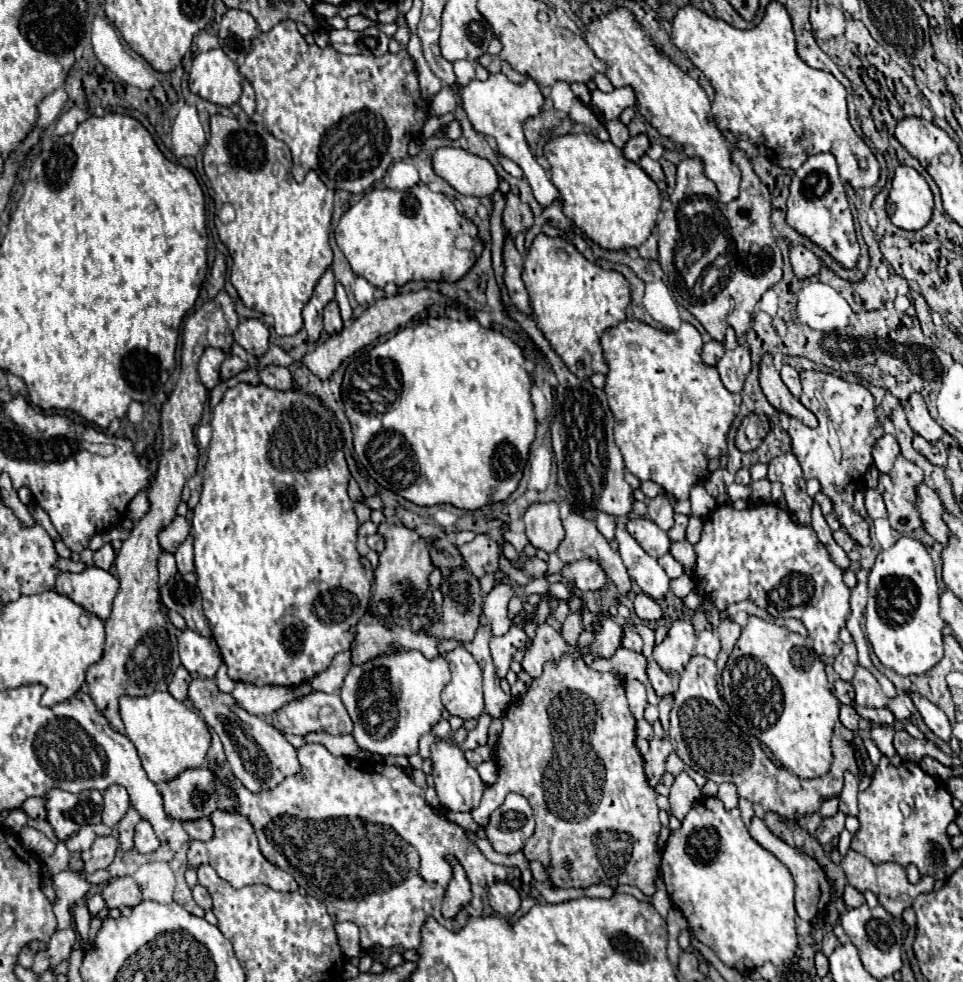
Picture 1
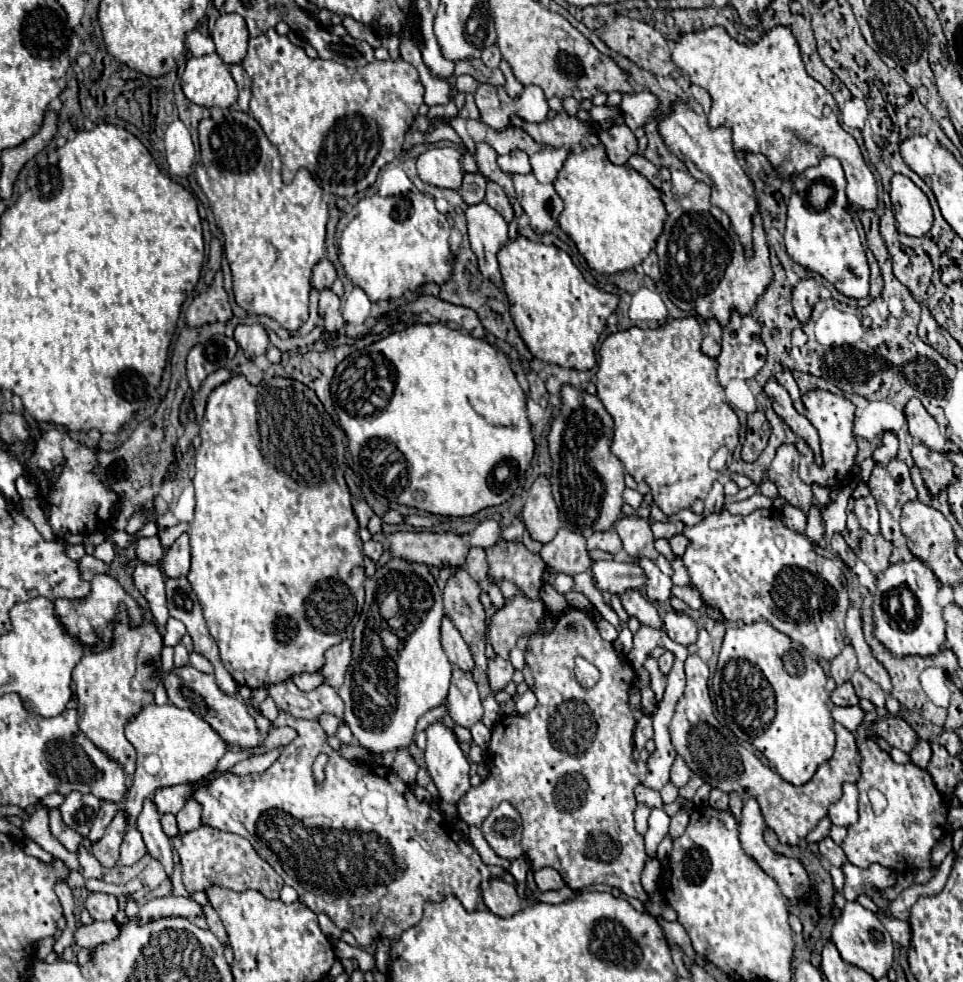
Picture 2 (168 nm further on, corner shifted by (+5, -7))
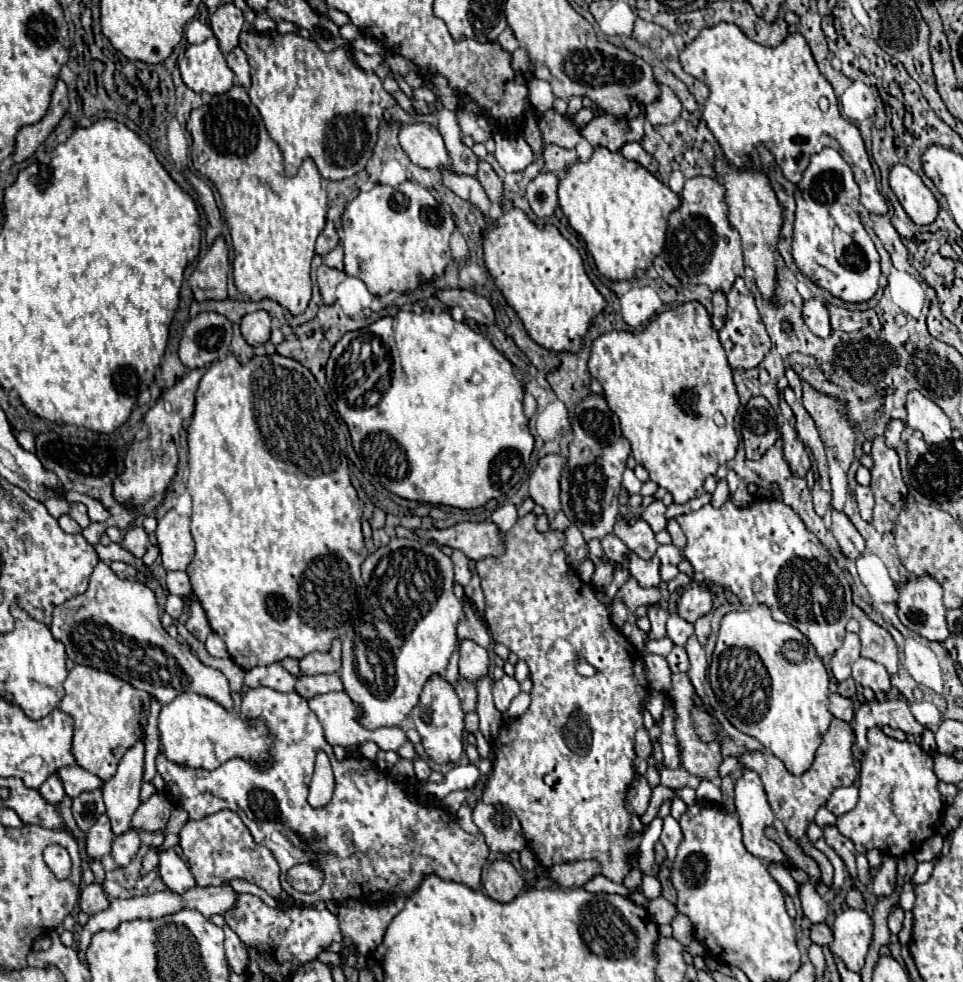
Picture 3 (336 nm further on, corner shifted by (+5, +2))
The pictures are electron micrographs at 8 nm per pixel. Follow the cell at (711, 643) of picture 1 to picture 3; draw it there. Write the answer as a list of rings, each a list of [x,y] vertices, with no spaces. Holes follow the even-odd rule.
[[[701,616],[699,620],[695,620],[695,636],[697,636],[697,640],[699,640],[701,644],[705,644],[705,642],[707,642],[709,634],[711,634],[709,616]]]

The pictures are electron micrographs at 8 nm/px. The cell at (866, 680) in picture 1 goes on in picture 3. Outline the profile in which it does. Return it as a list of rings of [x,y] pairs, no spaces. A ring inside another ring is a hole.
[[[859,658],[853,664],[853,680],[863,688],[871,688],[875,692],[889,692],[891,680],[887,670],[869,658]]]

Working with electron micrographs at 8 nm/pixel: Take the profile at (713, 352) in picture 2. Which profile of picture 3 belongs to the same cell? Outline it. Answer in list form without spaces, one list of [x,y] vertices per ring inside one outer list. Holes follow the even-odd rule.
[[[715,292],[713,294],[713,316],[711,316],[715,330],[723,328],[725,318],[727,318],[727,298],[723,292]]]

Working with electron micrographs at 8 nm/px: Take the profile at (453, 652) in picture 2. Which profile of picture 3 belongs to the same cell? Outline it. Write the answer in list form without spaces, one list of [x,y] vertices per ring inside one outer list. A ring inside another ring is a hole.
[[[463,640],[459,646],[459,676],[469,680],[469,682],[477,682],[481,676],[485,676],[489,672],[489,656],[487,650],[477,646],[471,640]]]

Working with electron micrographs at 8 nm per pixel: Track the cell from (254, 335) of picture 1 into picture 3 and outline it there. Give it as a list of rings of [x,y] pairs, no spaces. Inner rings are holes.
[[[257,310],[253,314],[245,314],[241,318],[241,332],[247,344],[261,346],[271,336],[271,316],[265,310]]]

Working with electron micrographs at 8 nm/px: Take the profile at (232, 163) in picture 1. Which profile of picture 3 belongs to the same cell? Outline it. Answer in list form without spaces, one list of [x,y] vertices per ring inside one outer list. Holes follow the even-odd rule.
[[[241,84],[229,92],[213,96],[209,104],[195,108],[187,120],[187,132],[193,138],[191,162],[195,170],[209,178],[217,188],[223,204],[223,216],[231,230],[233,242],[233,280],[241,294],[251,300],[271,298],[289,308],[293,316],[305,312],[311,300],[311,258],[315,254],[315,240],[327,220],[327,192],[321,186],[321,176],[311,158],[303,160],[295,178],[283,174],[283,156],[279,146],[271,140],[259,110],[247,96]]]

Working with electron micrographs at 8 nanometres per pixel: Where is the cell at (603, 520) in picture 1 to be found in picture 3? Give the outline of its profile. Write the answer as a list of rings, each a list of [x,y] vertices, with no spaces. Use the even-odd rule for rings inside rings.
[[[607,534],[607,536],[601,540],[601,544],[603,544],[603,552],[605,552],[605,556],[607,556],[609,562],[621,564],[623,560],[627,560],[629,548],[627,548],[615,534]]]

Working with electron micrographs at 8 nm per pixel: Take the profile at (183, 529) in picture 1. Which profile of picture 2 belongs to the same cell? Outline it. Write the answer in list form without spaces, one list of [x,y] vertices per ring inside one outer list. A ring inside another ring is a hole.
[[[141,537],[137,541],[137,559],[141,559],[143,563],[149,563],[149,565],[157,565],[163,557],[165,557],[165,549],[159,541],[159,537]]]

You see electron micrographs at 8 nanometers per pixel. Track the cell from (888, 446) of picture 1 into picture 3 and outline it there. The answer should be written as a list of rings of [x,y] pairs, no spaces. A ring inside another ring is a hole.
[[[891,420],[887,424],[887,430],[885,430],[885,438],[887,438],[887,446],[889,448],[897,448],[899,442],[901,442],[901,436],[903,436],[903,430],[905,430],[905,424],[901,420]]]

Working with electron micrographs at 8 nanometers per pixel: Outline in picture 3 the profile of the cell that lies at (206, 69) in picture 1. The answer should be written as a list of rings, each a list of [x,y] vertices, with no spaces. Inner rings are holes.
[[[207,38],[203,44],[189,46],[185,50],[185,62],[179,66],[183,82],[197,94],[223,94],[235,84],[235,74],[227,66],[225,56],[219,52],[215,38]]]

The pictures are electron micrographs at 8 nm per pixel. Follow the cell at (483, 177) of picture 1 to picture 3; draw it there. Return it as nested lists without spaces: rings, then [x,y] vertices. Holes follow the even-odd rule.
[[[407,122],[399,128],[399,144],[413,164],[421,168],[439,168],[449,164],[449,156],[439,130],[431,124]]]

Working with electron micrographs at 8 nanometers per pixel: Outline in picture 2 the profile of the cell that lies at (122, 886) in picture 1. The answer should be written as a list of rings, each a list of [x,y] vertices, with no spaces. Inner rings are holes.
[[[91,893],[89,899],[85,901],[85,907],[89,909],[93,919],[111,921],[119,911],[119,899],[107,893]]]

